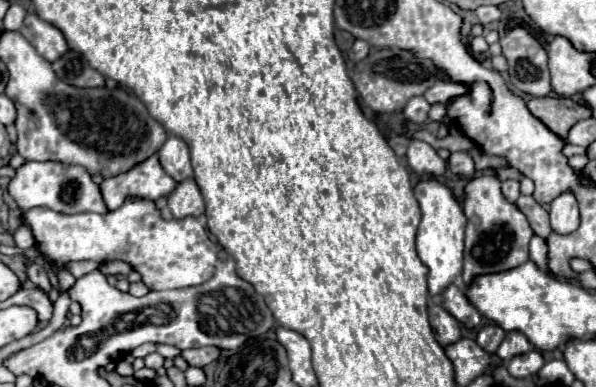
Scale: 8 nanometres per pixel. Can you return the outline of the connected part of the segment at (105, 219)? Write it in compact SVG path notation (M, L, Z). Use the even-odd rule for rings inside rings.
M128 197L122 207L108 211L104 215L100 213L76 213L76 215L66 215L66 213L56 213L46 207L32 207L26 211L20 211L20 221L28 225L34 233L36 247L50 259L56 261L60 267L60 297L54 303L54 315L48 323L48 327L36 333L36 339L46 339L58 331L68 315L70 299L68 299L68 289L75 283L76 279L64 269L64 263L68 261L80 261L80 259L90 259L96 263L106 263L106 261L124 261L128 263L134 271L142 275L142 281L146 283L148 289L182 289L182 287L192 287L192 285L202 285L214 275L214 265L218 259L218 247L210 241L206 227L200 225L196 217L184 217L184 219L162 219L160 209L156 207L154 201L150 199L136 199Z

